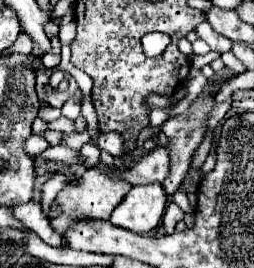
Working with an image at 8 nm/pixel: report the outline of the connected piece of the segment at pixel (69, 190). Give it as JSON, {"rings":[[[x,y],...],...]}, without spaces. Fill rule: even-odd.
{"rings":[[[87,169],[79,181],[71,181],[67,183],[59,193],[57,193],[57,205],[59,205],[59,215],[51,219],[51,227],[63,237],[63,249],[69,247],[67,239],[65,239],[65,231],[69,229],[71,221],[79,221],[79,219],[109,219],[113,209],[121,203],[121,199],[127,195],[127,191],[131,189],[131,185],[127,181],[115,181],[109,179],[107,175],[103,175],[99,169]]]}

